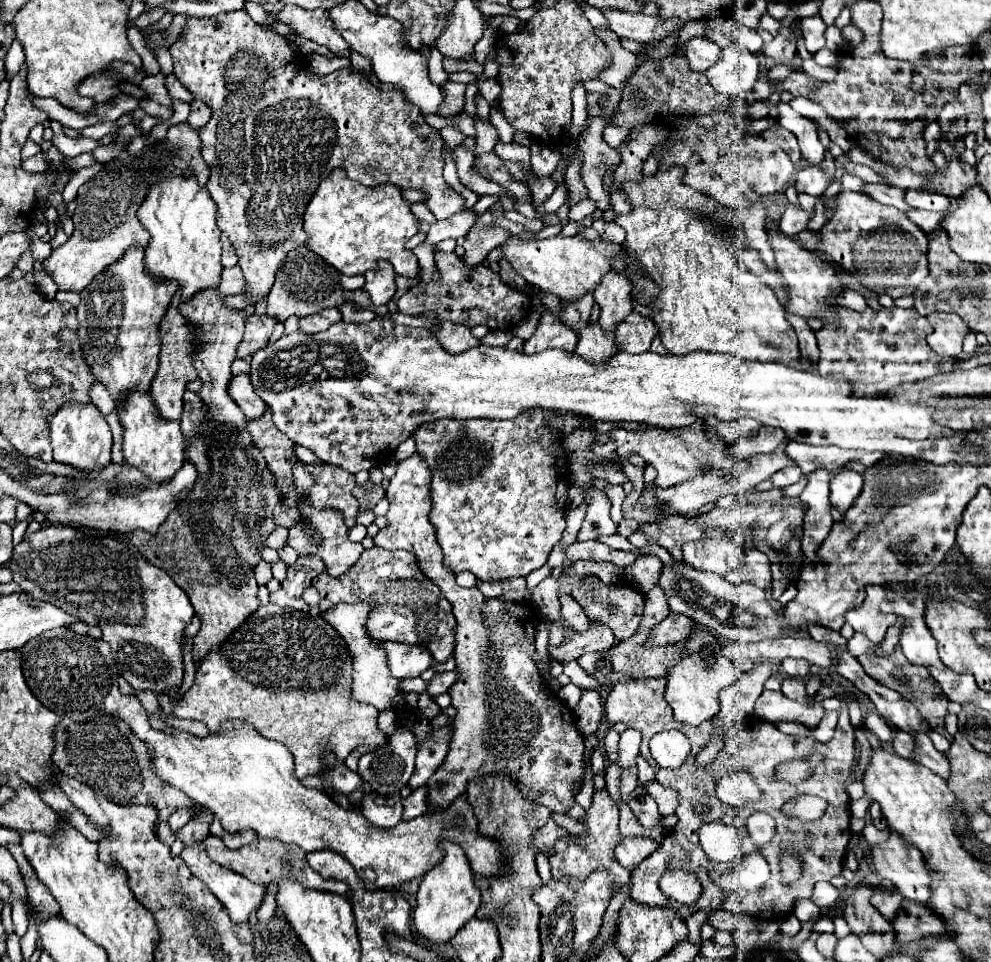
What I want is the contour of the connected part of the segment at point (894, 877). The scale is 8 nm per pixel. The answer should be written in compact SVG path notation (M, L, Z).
M892 831L886 843L872 847L872 863L874 863L876 873L892 881L906 899L916 901L920 905L928 905L928 899L932 899L932 877L930 877L928 867L924 867L924 855L920 855L920 849L908 845L898 833Z

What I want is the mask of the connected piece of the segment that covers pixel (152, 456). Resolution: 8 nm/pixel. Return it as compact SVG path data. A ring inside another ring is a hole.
M128 391L118 403L118 421L124 427L124 459L146 477L152 481L166 481L184 465L184 435L180 431L180 421L160 417L150 391Z

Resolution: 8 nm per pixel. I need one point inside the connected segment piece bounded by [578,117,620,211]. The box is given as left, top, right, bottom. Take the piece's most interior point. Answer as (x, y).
(598, 155)

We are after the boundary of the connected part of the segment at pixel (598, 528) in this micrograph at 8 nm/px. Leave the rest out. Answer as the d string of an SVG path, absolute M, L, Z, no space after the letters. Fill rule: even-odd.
M592 489L592 503L588 505L586 511L586 519L582 523L582 529L576 535L574 543L580 541L590 541L590 539L598 539L604 535L614 535L616 533L616 523L610 519L610 499L600 491L600 489Z

